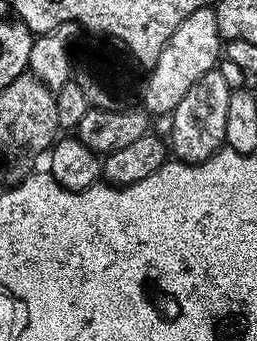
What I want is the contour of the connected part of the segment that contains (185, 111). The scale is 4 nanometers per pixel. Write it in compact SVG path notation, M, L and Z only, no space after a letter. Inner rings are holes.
M216 70L202 74L202 78L198 78L198 82L190 86L186 98L182 98L182 102L178 102L176 109L170 113L170 121L172 120L170 152L177 161L201 164L225 147L226 122L229 117L232 91L222 78L222 74Z

